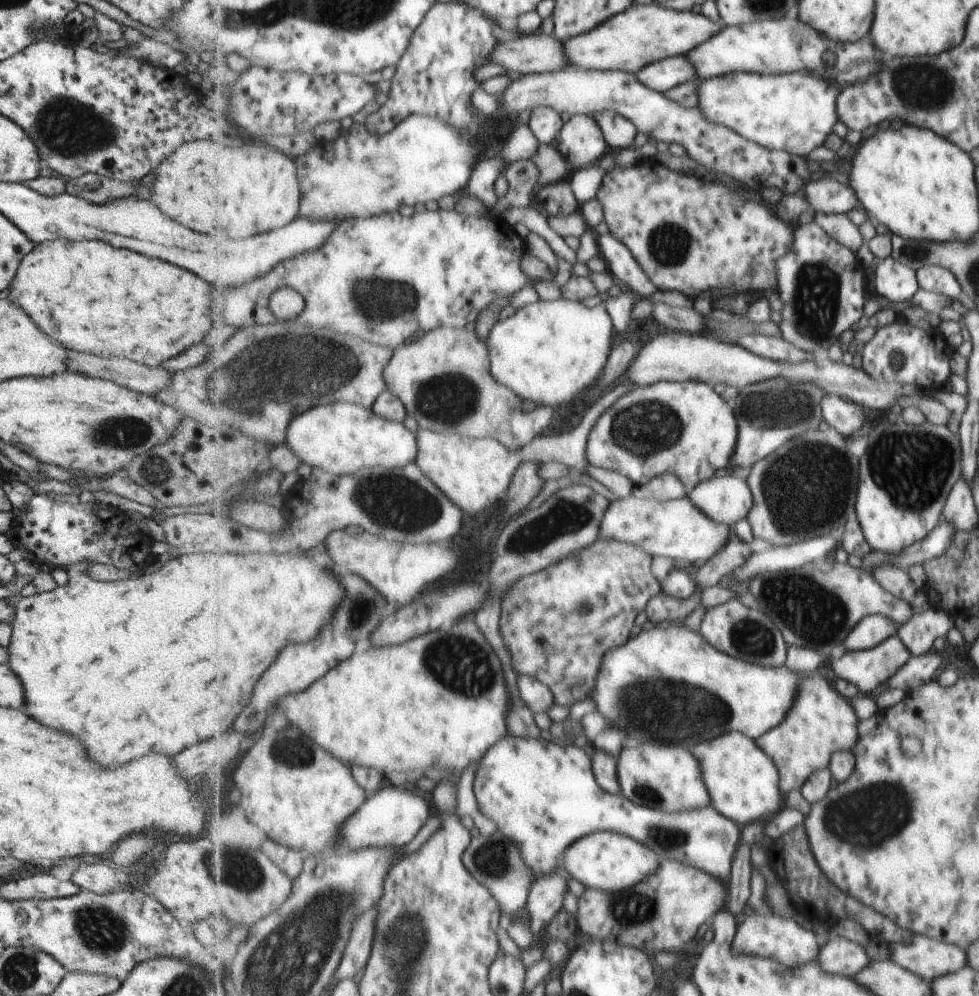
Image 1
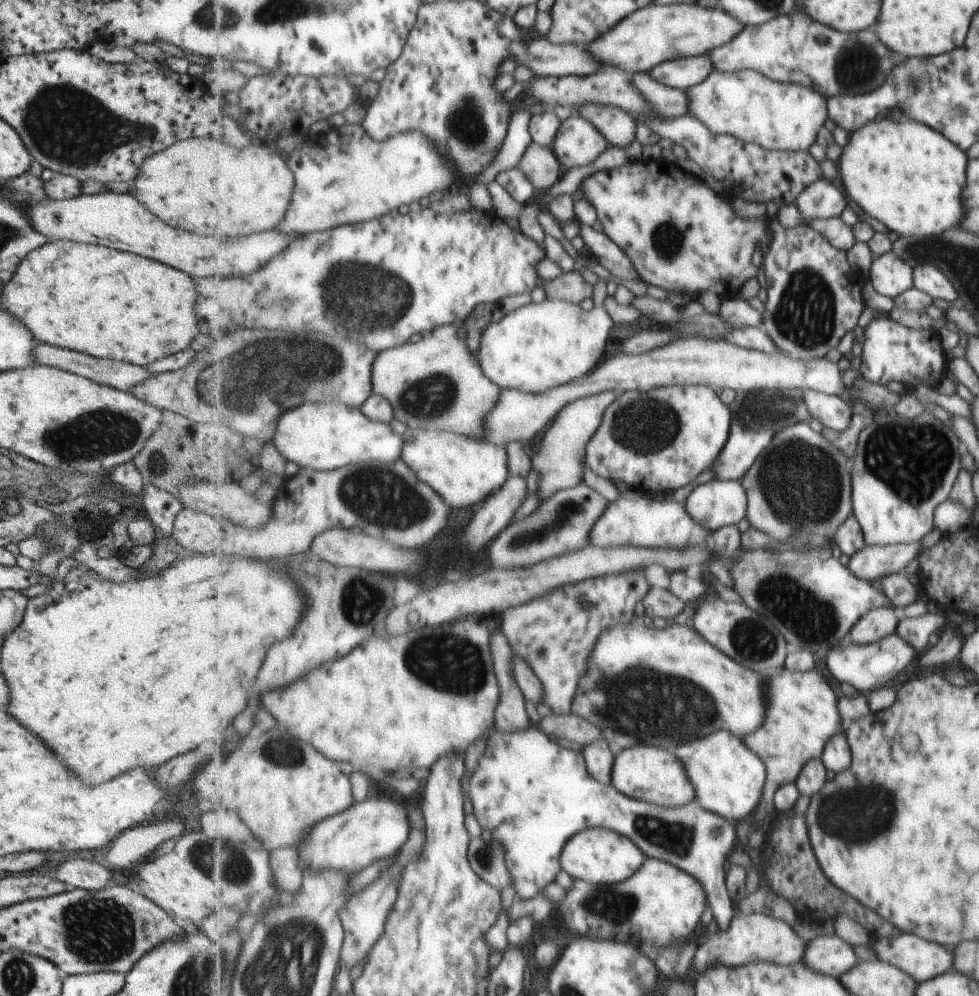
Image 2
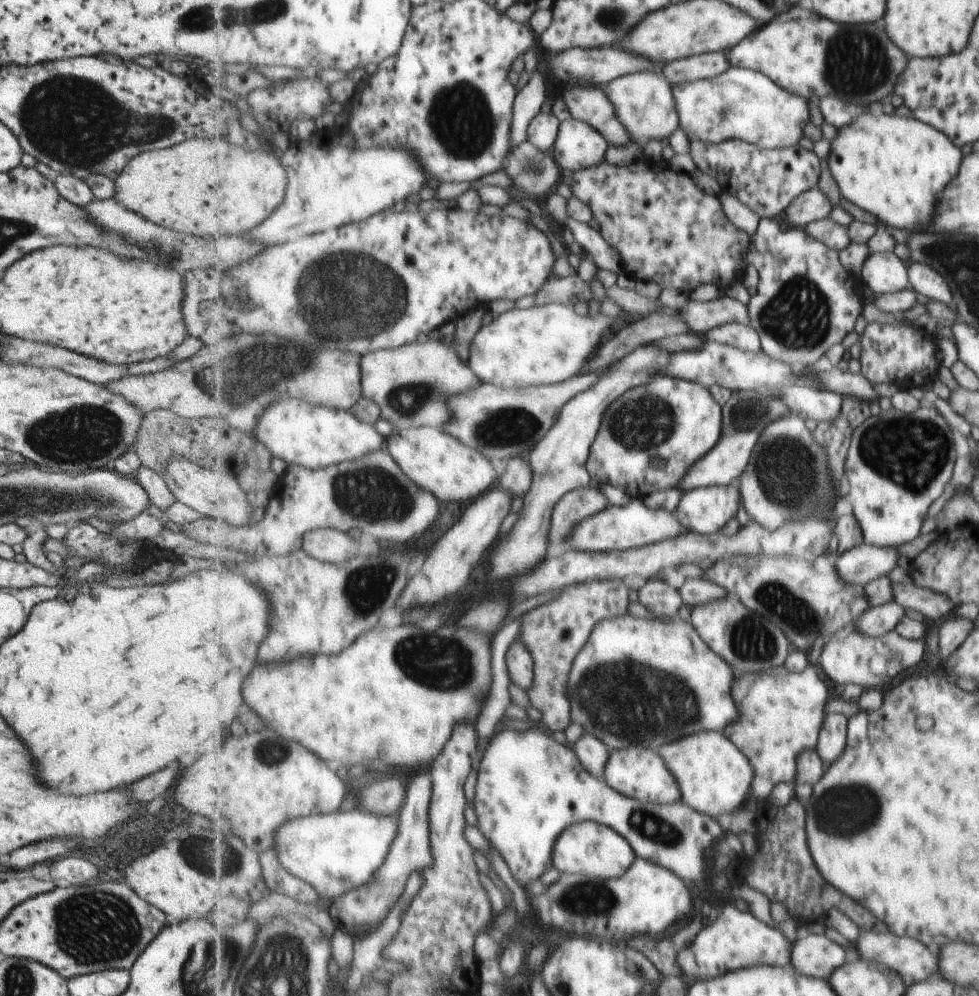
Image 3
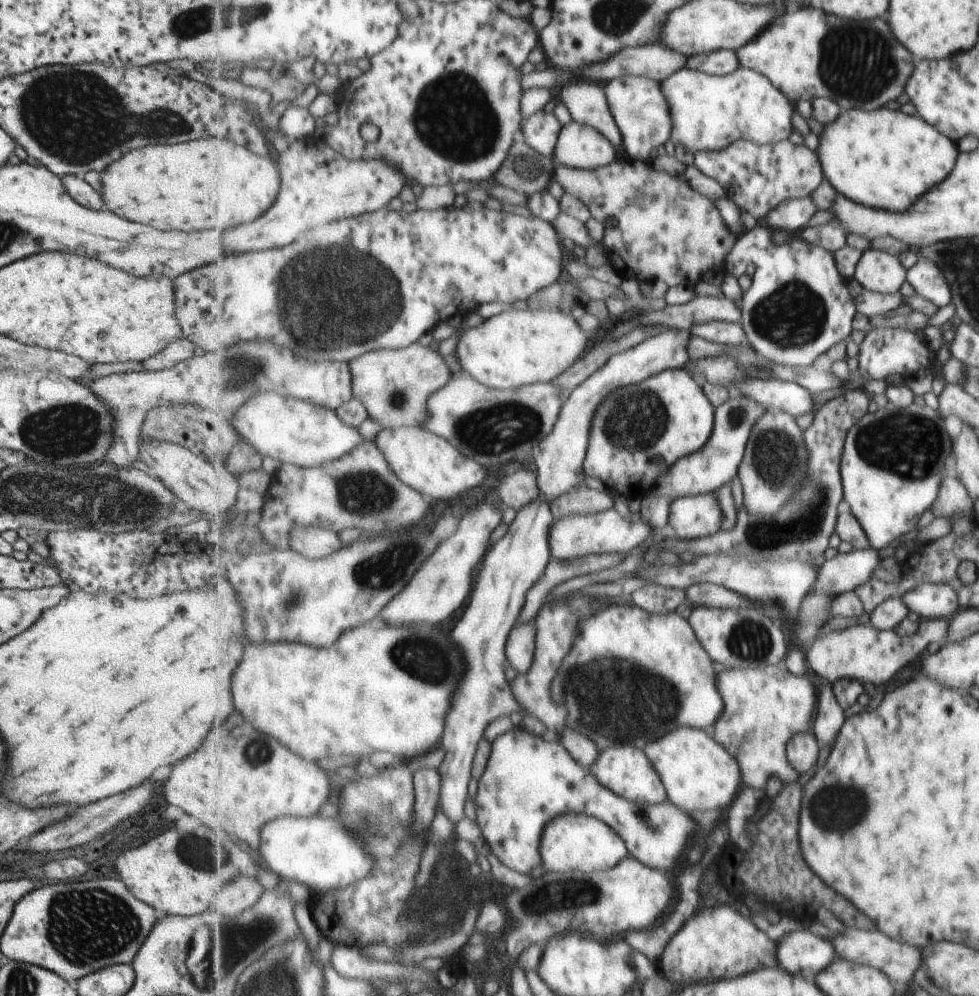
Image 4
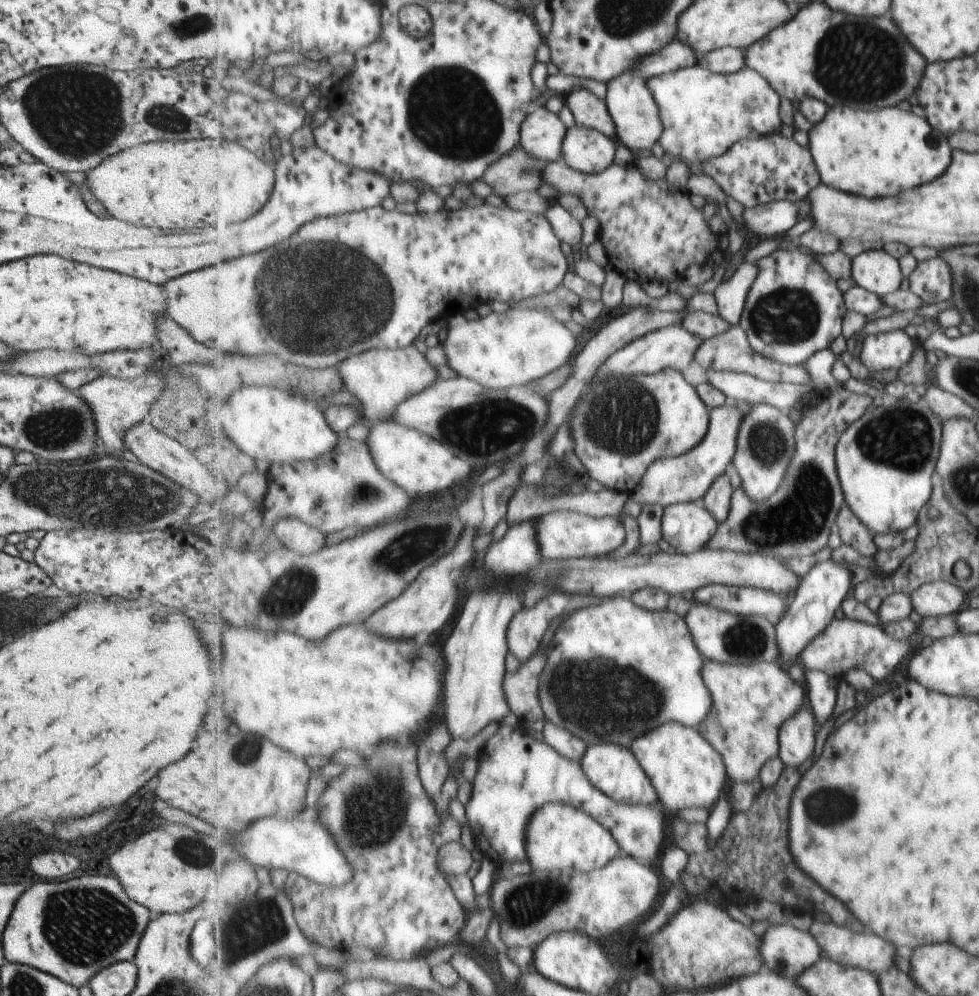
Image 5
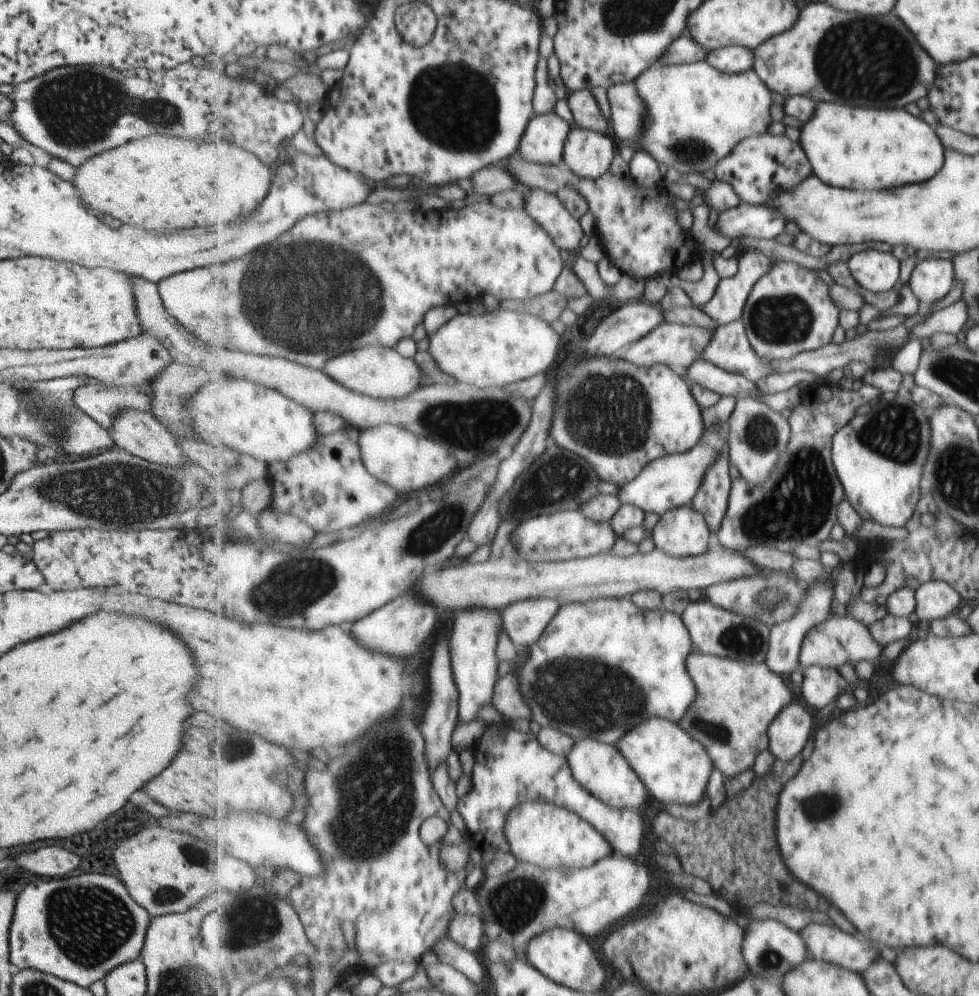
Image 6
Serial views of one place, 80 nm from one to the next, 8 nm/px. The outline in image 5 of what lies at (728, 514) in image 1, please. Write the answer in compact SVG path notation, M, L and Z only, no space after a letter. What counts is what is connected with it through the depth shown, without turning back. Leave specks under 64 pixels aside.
M704 500L677 503L664 510L662 535L677 553L688 555L707 546L719 523L705 508Z

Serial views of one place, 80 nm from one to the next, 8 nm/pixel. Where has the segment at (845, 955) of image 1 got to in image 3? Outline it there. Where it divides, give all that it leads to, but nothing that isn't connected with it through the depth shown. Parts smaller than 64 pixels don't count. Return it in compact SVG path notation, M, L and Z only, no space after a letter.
M801 926L793 942L792 963L801 974L828 979L837 967L844 965L845 950L822 931L814 933Z

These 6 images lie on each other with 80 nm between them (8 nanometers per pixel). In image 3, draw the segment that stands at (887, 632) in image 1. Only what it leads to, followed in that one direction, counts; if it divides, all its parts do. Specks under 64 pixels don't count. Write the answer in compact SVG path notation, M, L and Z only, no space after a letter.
M895 601L883 603L868 609L855 624L855 631L880 637L886 632L892 631L901 620L904 608Z

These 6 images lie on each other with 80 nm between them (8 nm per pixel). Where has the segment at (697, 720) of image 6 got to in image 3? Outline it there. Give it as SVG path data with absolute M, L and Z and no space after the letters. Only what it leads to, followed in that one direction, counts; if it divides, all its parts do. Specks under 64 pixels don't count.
M786 665L775 667L769 670L759 671L759 672L747 672L736 676L736 681L732 686L732 697L734 698L734 702L740 708L740 719L738 721L734 721L732 725L729 725L726 730L721 732L725 732L725 736L731 739L731 742L747 756L747 760L751 762L751 766L754 768L754 781L751 784L751 794L757 796L759 798L760 804L757 808L758 811L762 811L765 806L768 806L768 796L769 792L773 790L773 786L775 784L779 784L779 782L783 782L785 784L792 784L793 786L797 784L796 778L798 777L798 754L802 750L807 749L817 749L818 748L818 740L820 737L821 727L824 725L824 718L827 712L825 712L825 706L827 706L827 702L829 702L829 686L819 678L819 672L815 670L815 666L809 665L807 670L802 673L794 673L790 671Z

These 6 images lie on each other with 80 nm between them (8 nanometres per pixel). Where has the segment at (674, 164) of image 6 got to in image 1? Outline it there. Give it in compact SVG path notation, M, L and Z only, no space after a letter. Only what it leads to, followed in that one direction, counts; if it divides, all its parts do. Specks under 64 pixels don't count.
M741 71L699 81L697 108L710 123L729 127L747 140L806 158L817 146L824 146L840 120L836 109L840 92L834 83L815 73L762 75Z

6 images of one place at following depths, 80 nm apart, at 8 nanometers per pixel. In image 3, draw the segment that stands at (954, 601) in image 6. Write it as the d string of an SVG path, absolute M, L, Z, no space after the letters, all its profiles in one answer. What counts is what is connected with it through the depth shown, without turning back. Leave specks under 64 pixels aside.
M911 583L892 584L892 598L905 610L916 610L929 620L937 620L945 614L953 614L954 602L943 593L934 592L927 587L918 587Z

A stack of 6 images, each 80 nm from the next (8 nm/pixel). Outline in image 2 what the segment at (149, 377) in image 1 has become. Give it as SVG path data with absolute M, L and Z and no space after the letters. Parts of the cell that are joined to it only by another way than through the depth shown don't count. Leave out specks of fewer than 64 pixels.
M39 343L32 348L32 358L39 365L55 367L120 391L129 390L151 375L137 365L96 359L45 343Z

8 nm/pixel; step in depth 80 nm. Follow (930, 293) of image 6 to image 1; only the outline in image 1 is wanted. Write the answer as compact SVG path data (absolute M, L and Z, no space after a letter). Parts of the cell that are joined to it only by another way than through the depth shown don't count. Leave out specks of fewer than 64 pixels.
M925 265L915 270L916 281L919 288L950 299L957 300L957 295L962 290L955 277L943 267Z

